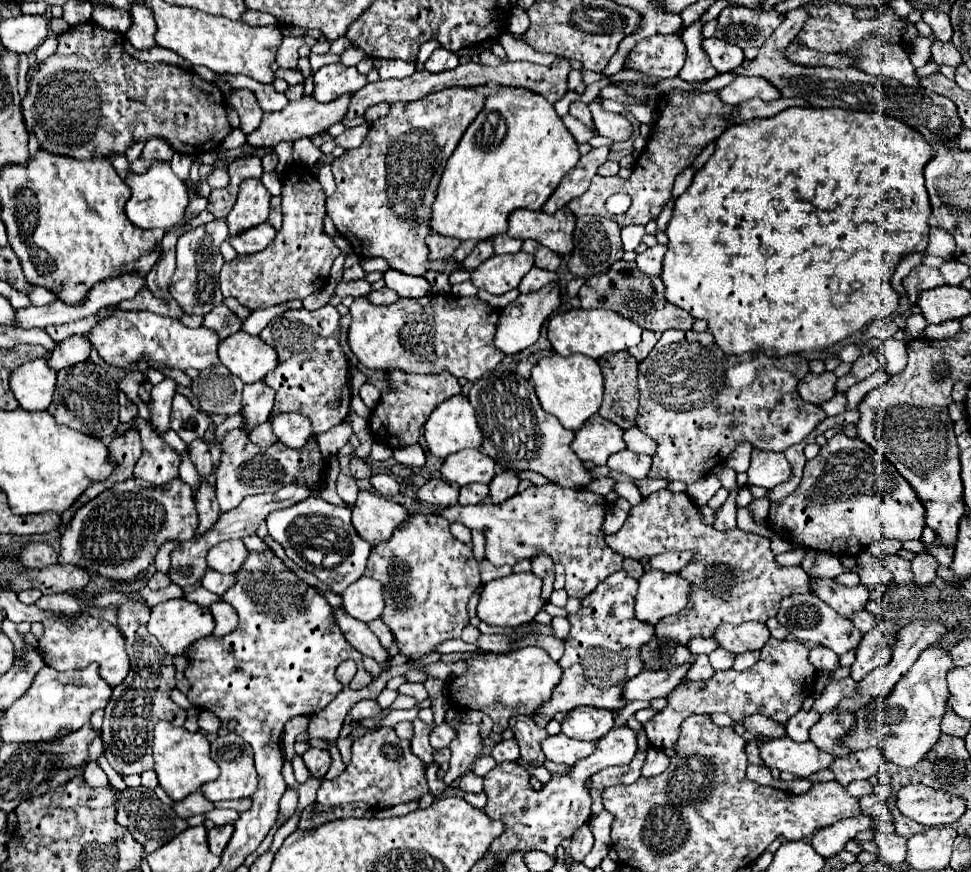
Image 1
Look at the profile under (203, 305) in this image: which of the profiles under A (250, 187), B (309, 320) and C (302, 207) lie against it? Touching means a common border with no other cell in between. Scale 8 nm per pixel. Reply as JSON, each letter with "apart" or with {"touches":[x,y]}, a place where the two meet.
{"A":{"touches":[227,228]},"B":"apart","C":{"touches":[218,280]}}

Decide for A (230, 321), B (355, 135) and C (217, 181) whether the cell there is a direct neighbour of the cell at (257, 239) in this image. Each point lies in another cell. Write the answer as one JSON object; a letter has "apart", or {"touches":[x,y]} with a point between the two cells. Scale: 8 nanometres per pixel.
{"A":"apart","B":"apart","C":"apart"}

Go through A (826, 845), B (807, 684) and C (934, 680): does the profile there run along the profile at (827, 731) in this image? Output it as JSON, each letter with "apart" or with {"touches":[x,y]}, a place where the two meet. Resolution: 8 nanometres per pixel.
{"A":"apart","B":"apart","C":{"touches":[846,734]}}

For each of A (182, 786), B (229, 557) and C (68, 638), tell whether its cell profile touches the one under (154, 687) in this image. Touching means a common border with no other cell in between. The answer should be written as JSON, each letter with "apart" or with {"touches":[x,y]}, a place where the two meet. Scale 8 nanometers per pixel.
{"A":{"touches":[152,736]},"B":"apart","C":{"touches":[126,653]}}

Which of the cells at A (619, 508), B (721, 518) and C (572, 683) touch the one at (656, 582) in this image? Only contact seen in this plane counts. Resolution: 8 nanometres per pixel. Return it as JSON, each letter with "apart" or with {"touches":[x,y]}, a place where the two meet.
{"A":"apart","B":"apart","C":{"touches":[634,609]}}

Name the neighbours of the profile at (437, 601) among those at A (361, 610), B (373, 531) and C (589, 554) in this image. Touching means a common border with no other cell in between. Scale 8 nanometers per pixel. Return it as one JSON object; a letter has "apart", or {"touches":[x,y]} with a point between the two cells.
{"A":{"touches":[381,591]},"B":{"touches":[392,532]},"C":{"touches":[443,517]}}

